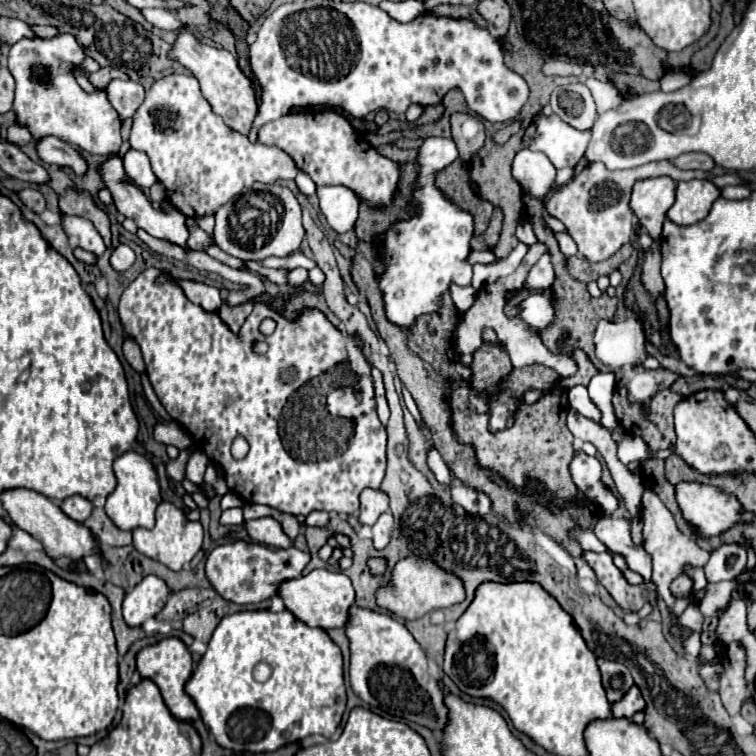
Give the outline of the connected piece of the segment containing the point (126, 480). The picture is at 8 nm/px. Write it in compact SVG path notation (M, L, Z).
M128 451L114 461L114 473L118 477L118 487L106 499L106 505L104 505L106 515L114 521L116 527L126 529L126 531L132 531L136 527L152 529L156 505L162 501L158 475L154 471L154 465L144 455Z

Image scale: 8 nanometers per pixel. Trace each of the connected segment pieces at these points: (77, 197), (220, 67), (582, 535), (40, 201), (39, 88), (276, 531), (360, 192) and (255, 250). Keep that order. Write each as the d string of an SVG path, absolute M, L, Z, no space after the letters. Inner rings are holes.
M76 187L66 189L66 193L60 195L60 211L66 215L78 215L90 219L98 229L98 233L102 235L106 247L112 249L112 231L110 231L108 213L94 203L94 197L88 191L80 191Z
M180 27L174 33L174 45L168 51L168 59L178 61L198 79L202 95L210 103L212 111L216 115L220 115L230 129L234 129L242 135L250 133L250 127L252 127L252 123L258 115L256 93L254 93L254 87L252 87L250 79L242 73L242 69L238 67L238 61L234 59L232 53L228 53L226 49L210 47L210 45L202 43L198 37L194 37L194 33L190 29Z
M576 525L574 529L568 531L568 537L574 539L574 541L578 541L582 549L592 549L592 551L596 551L596 553L606 551L606 549L604 549L604 543L594 535L592 529L582 529L582 527Z
M22 189L22 191L18 191L18 197L20 197L20 201L28 207L28 209L32 209L34 213L42 213L44 209L46 209L46 203L44 203L44 197L42 197L42 193L40 191L36 191L36 189Z
M60 33L50 39L24 37L10 45L8 69L16 79L14 113L16 123L26 125L34 141L54 135L62 141L78 145L90 155L116 155L120 139L120 117L110 105L106 91L86 93L76 81L76 69L84 69L84 49L72 33Z
M262 517L262 519L254 519L254 521L246 521L246 531L252 537L252 541L268 545L268 547L286 549L292 545L290 537L284 533L282 525L274 517Z
M288 113L260 127L258 143L286 151L296 167L308 173L316 185L348 185L360 201L370 207L386 207L394 199L400 165L382 157L368 141L364 141L342 113Z
M254 183L252 187L242 189L240 195L236 195L214 213L214 241L222 251L244 261L262 261L266 257L292 255L298 251L304 239L300 211L302 209L298 201L288 187Z

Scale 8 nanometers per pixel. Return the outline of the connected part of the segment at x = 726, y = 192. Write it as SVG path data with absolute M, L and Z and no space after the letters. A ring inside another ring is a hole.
M744 185L727 186L721 190L721 196L730 200L743 200L750 194L751 190Z

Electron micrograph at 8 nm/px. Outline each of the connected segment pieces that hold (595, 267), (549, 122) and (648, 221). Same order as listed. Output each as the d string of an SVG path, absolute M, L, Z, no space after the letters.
M624 245L618 253L614 253L602 263L590 263L584 257L570 257L566 261L566 269L578 281L596 281L600 275L610 275L612 271L616 271L618 265L624 263L632 255L632 251L634 251L632 245Z
M552 113L550 117L538 117L530 149L544 153L554 167L568 167L580 161L588 141L590 131L578 131Z
M670 177L644 179L634 185L632 191L632 211L636 213L640 225L650 233L652 239L660 239L662 223L668 209L676 201L676 183Z

